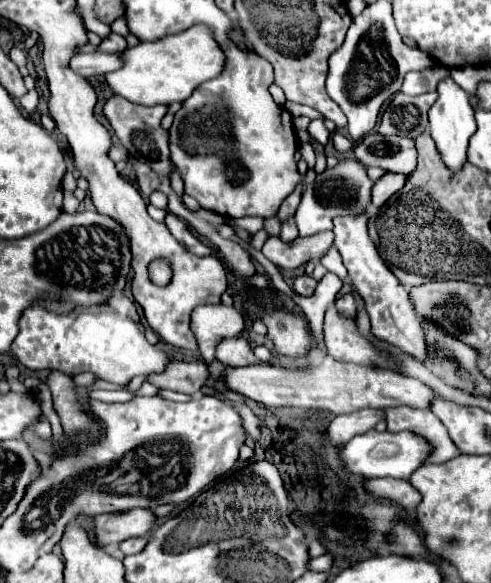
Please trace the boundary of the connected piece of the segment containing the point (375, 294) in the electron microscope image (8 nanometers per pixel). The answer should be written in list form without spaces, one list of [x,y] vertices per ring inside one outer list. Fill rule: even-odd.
[[[367,215],[337,217],[333,223],[335,223],[335,227],[333,227],[335,247],[343,257],[343,263],[349,271],[349,279],[351,279],[355,291],[359,293],[359,297],[365,303],[365,309],[367,309],[369,321],[371,321],[371,333],[377,339],[381,339],[389,345],[395,345],[409,357],[427,365],[427,341],[423,337],[421,321],[417,319],[417,315],[411,307],[409,293],[405,291],[405,287],[399,283],[399,279],[387,269],[387,265],[379,257],[373,241],[367,233]]]

